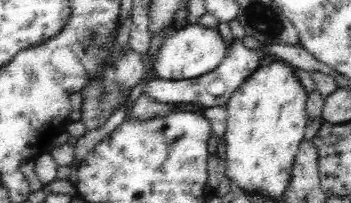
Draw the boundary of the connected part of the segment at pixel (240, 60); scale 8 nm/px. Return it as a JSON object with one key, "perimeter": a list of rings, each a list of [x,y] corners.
{"perimeter":[[[233,39],[228,43],[227,54],[223,58],[223,62],[213,72],[193,78],[193,80],[162,80],[161,78],[151,80],[142,96],[153,98],[155,102],[162,104],[191,103],[205,108],[223,107],[231,99],[233,92],[245,83],[251,73],[263,64],[263,61],[264,57],[260,50],[249,49],[243,45],[242,40]]]}

